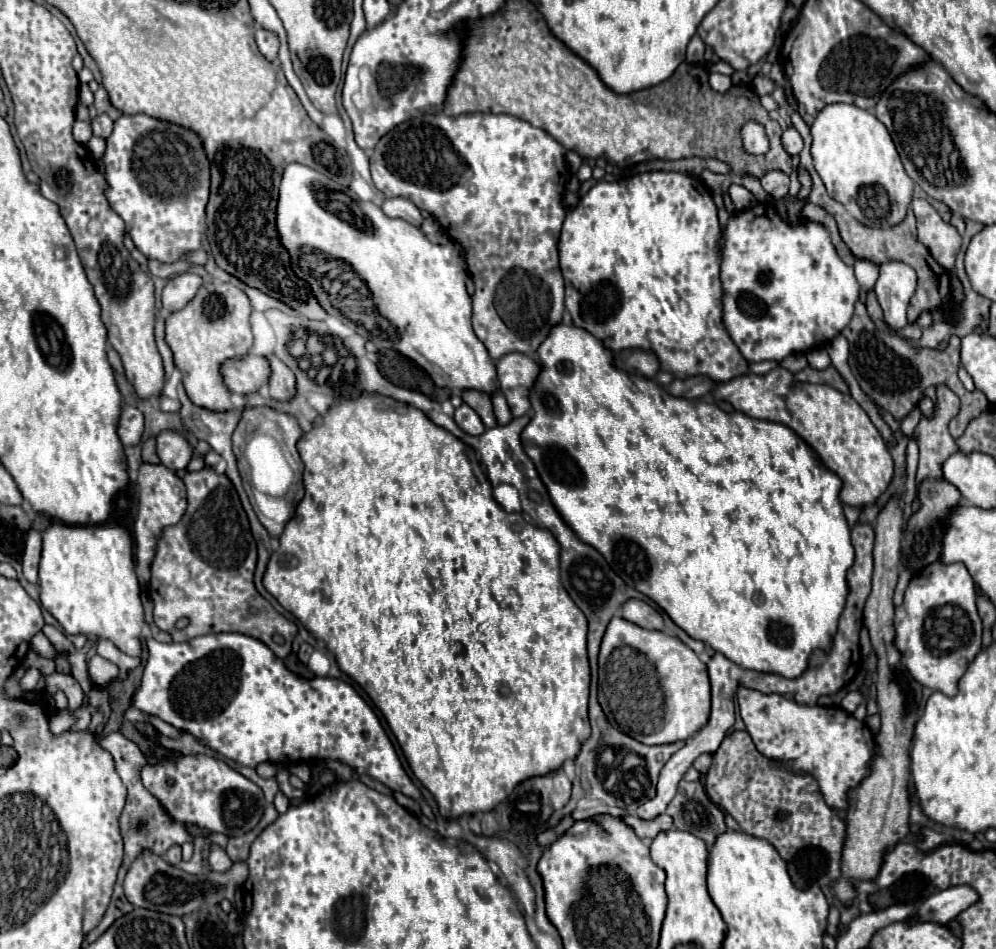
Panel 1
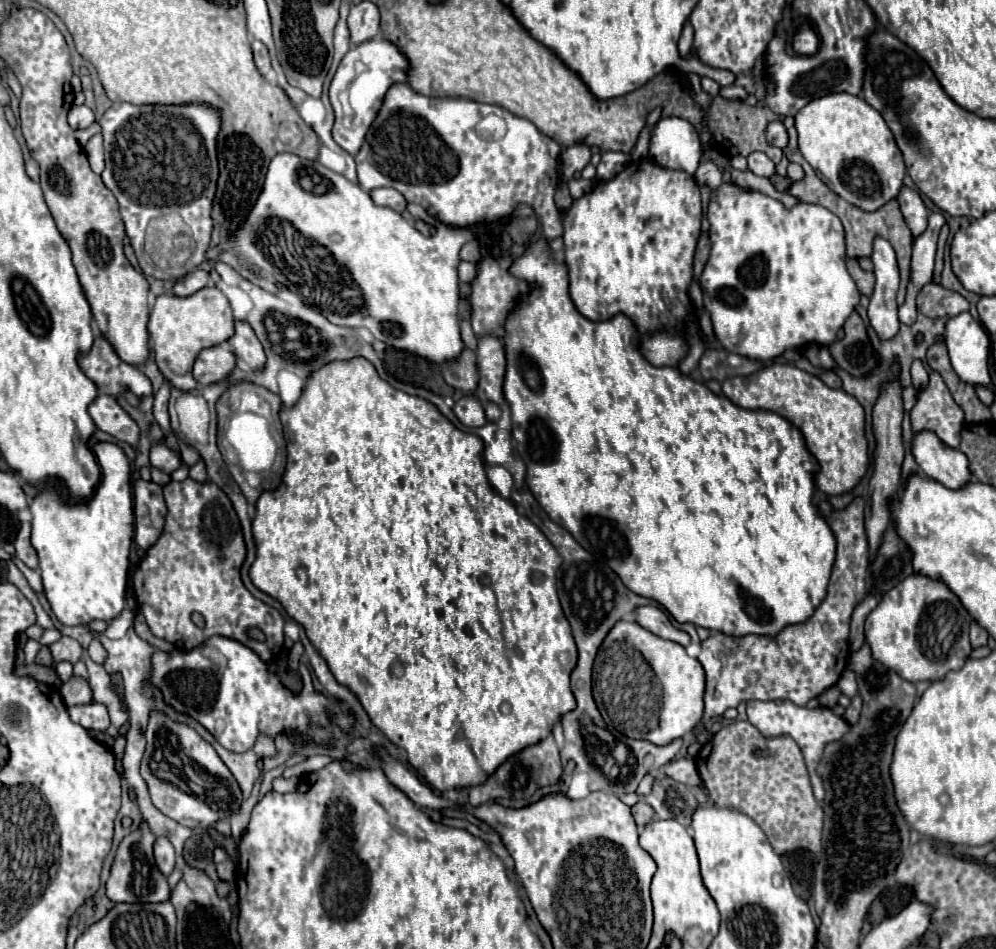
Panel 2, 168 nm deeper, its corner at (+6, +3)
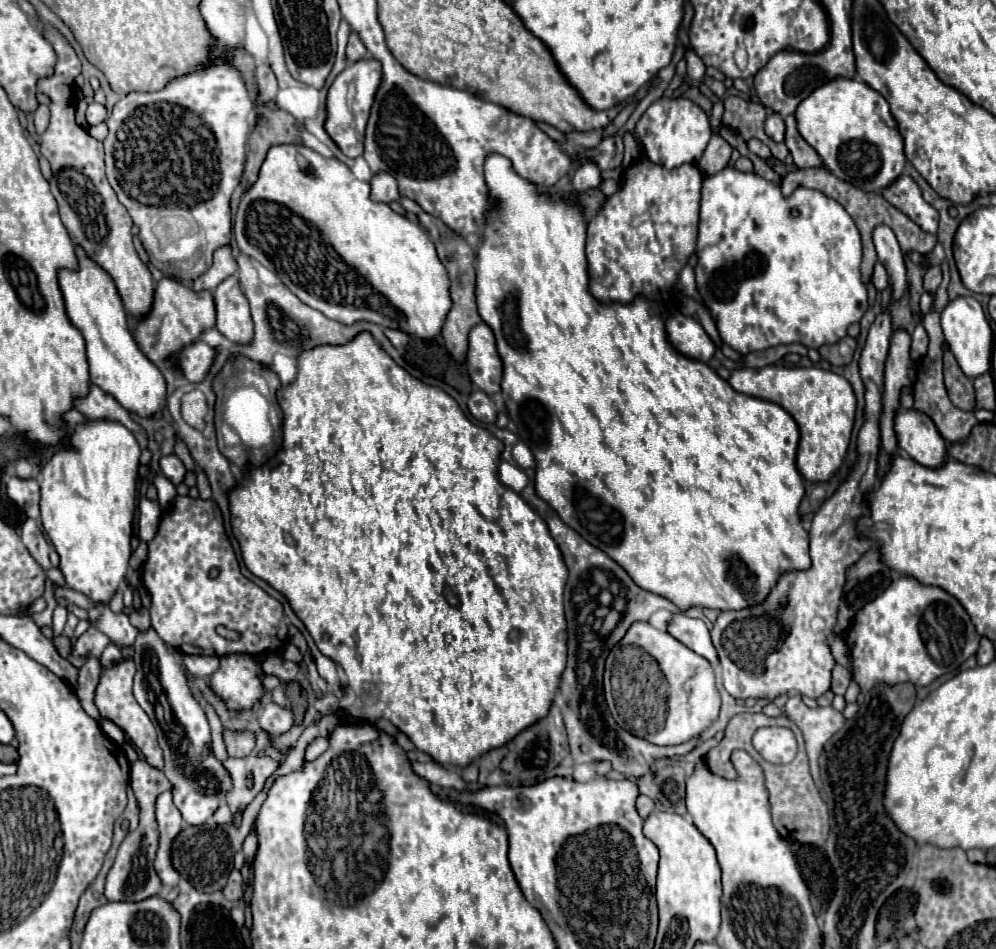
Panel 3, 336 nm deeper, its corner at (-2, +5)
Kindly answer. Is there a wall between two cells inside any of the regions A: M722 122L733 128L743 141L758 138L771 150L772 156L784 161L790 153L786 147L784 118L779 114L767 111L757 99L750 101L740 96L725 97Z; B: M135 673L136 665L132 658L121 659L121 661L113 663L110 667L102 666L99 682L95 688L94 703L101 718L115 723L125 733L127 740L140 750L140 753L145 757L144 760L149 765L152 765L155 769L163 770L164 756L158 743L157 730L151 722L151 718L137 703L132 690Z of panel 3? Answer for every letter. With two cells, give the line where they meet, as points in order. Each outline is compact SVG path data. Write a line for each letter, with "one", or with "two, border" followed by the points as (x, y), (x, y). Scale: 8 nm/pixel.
A: two, border (768, 111), (763, 123), (764, 132), (774, 140), (783, 142)
B: one

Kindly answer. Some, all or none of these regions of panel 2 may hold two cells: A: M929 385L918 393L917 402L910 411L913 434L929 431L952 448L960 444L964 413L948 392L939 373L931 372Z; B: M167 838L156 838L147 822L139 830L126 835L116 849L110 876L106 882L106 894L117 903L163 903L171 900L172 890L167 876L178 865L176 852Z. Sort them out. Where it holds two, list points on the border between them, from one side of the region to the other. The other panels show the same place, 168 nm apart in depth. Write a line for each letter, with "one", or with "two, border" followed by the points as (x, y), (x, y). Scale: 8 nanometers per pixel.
A: one
B: two, border (156, 838), (153, 844), (153, 858), (155, 864), (166, 876)

